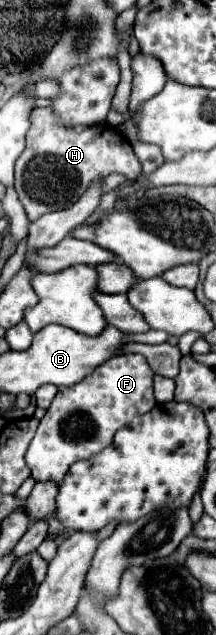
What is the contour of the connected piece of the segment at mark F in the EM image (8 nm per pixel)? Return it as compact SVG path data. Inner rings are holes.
M122 354L100 364L78 384L62 388L40 420L36 436L26 452L32 478L52 480L56 484L62 482L70 464L104 450L112 442L116 430L124 428L134 416L150 412L156 406L152 376L154 372L142 354Z

